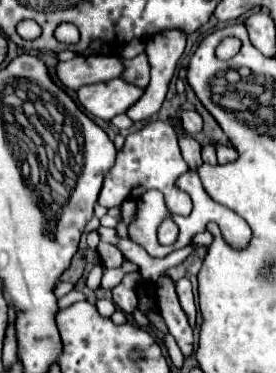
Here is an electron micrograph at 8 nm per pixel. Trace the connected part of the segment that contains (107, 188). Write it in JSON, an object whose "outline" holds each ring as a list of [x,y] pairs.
{"outline":[[[167,121],[147,123],[141,131],[131,133],[125,139],[123,149],[117,153],[115,165],[107,171],[97,203],[105,207],[115,207],[115,205],[121,205],[125,199],[133,199],[133,197],[143,195],[149,189],[157,189],[163,193],[166,206],[171,214],[189,215],[193,207],[191,199],[187,193],[175,187],[177,177],[183,175],[185,171],[187,171],[187,163],[181,157],[179,141],[177,141],[173,127]]]}

